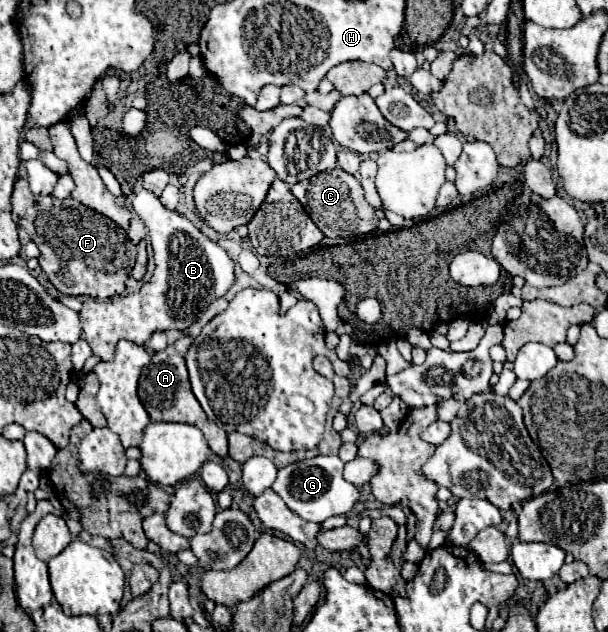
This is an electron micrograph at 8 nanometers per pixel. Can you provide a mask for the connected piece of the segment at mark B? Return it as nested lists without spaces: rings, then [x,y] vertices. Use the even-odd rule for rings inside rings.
[[[140,189],[134,195],[132,207],[150,231],[156,269],[152,279],[144,283],[138,293],[114,297],[110,301],[84,301],[80,309],[82,339],[102,361],[112,361],[120,339],[134,345],[144,345],[156,331],[186,331],[212,301],[226,295],[226,291],[234,285],[234,259],[188,219],[166,209],[158,197],[146,189]]]

